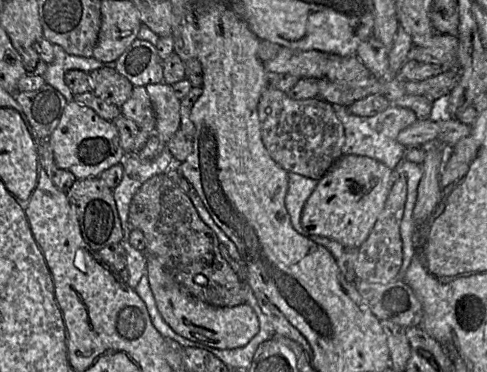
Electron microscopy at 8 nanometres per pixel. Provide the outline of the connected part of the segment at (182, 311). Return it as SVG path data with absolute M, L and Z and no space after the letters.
M146 256L146 275L159 313L178 335L217 349L234 349L245 346L258 333L257 314L248 304L215 307L193 297L170 277L154 256Z

